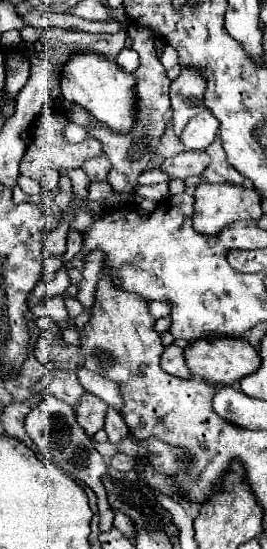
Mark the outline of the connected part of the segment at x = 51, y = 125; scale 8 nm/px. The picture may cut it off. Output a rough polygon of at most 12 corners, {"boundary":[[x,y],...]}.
{"boundary":[[46,108],[32,126],[20,172],[42,182],[48,168],[78,168],[102,154],[94,138],[62,140],[66,116]]}

